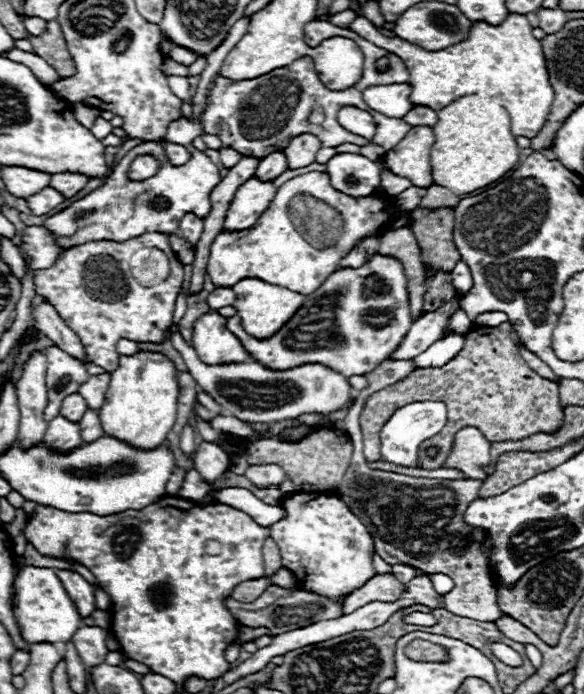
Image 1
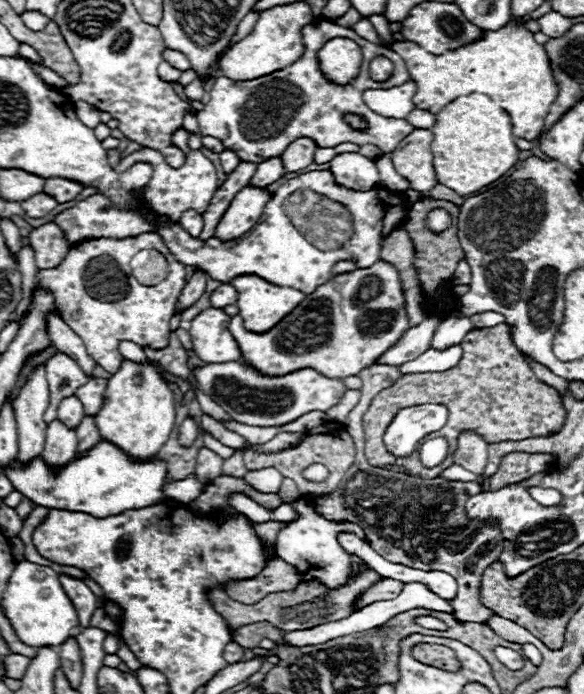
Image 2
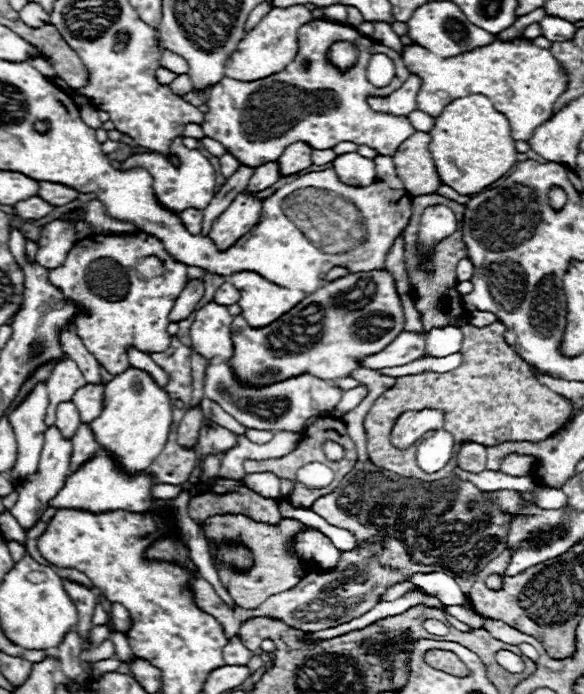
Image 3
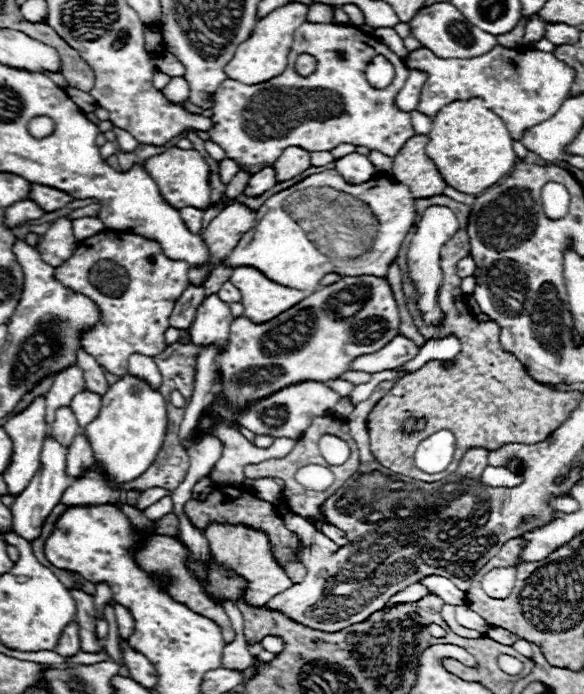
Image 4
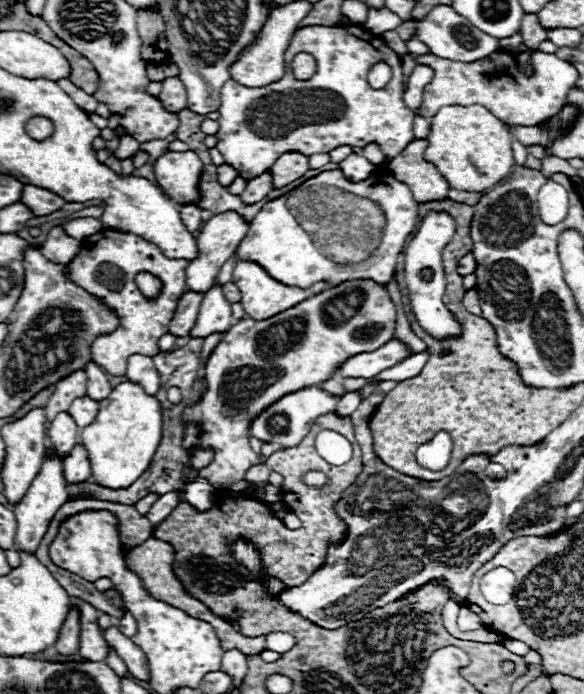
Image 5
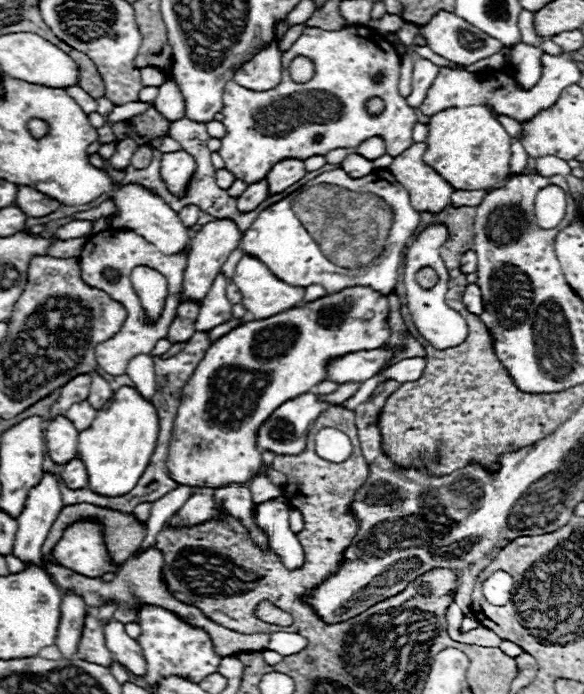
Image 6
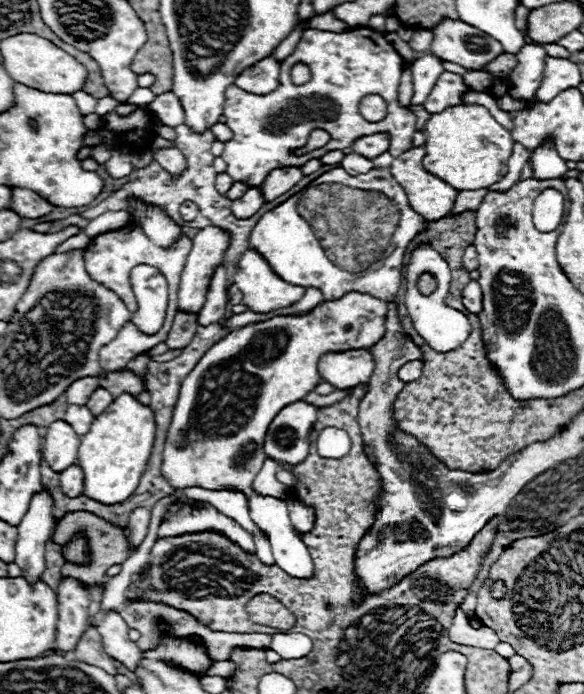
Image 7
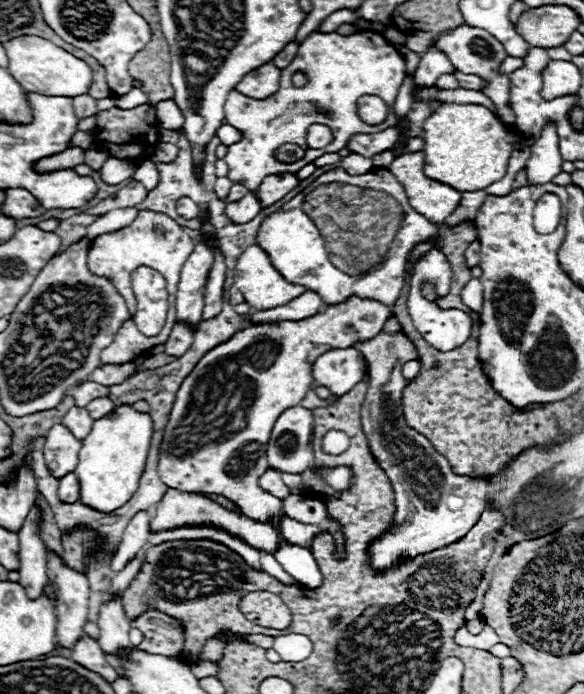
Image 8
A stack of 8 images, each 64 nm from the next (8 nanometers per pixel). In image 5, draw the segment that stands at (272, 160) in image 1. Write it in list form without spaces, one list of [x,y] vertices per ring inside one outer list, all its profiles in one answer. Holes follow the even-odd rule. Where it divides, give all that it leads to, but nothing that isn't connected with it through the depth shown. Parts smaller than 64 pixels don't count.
[[[266,170],[264,174],[248,180],[248,186],[246,190],[240,194],[240,198],[246,202],[246,204],[254,204],[258,200],[262,200],[270,190],[272,190],[272,174]]]

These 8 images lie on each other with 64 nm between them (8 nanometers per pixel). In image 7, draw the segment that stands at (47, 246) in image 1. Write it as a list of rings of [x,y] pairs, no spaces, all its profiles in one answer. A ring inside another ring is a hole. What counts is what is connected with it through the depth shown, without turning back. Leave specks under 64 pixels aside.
[[[82,232],[82,234],[72,236],[72,238],[68,238],[66,242],[62,242],[54,252],[56,252],[56,254],[64,254],[64,252],[70,252],[70,250],[82,250],[82,248],[88,246],[88,240],[90,240],[90,238]]]

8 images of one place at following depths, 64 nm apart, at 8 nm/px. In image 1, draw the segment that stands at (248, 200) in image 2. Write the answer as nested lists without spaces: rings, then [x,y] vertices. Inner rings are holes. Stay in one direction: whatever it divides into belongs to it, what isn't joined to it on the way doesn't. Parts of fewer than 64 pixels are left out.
[[[256,176],[246,180],[236,190],[236,196],[226,212],[224,230],[250,228],[274,200],[274,196],[276,196],[276,186],[272,180],[262,182]]]

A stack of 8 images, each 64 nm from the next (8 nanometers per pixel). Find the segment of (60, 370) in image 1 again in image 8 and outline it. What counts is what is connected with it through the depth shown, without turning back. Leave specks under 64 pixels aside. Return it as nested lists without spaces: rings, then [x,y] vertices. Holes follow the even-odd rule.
[[[82,382],[82,384],[76,384],[74,386],[74,392],[72,392],[72,398],[76,402],[76,406],[86,406],[90,400],[94,400],[96,396],[106,396],[108,390],[106,386],[102,384],[96,384],[96,382]]]

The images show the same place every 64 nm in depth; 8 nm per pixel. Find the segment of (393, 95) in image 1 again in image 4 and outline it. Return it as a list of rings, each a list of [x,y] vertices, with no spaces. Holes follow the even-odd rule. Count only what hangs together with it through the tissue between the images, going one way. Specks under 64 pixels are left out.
[[[410,70],[410,76],[406,80],[406,84],[402,86],[402,90],[396,94],[396,108],[402,110],[402,112],[412,112],[416,110],[418,106],[418,100],[420,100],[420,90],[426,82],[426,74],[420,72],[420,70]]]

